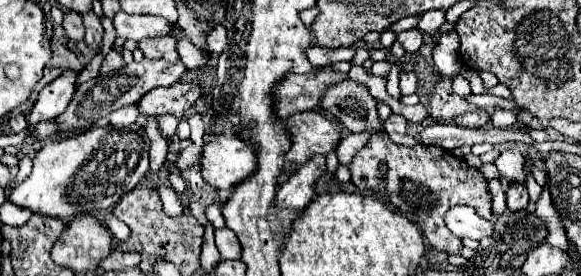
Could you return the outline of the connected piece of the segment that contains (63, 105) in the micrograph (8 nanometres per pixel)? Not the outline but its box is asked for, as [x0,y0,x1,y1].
[29,69,79,123]

